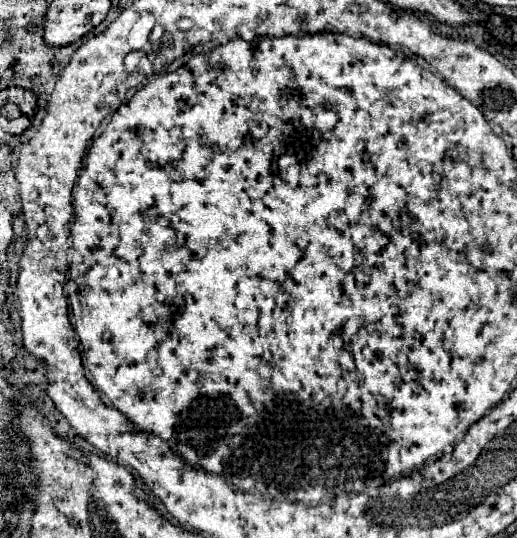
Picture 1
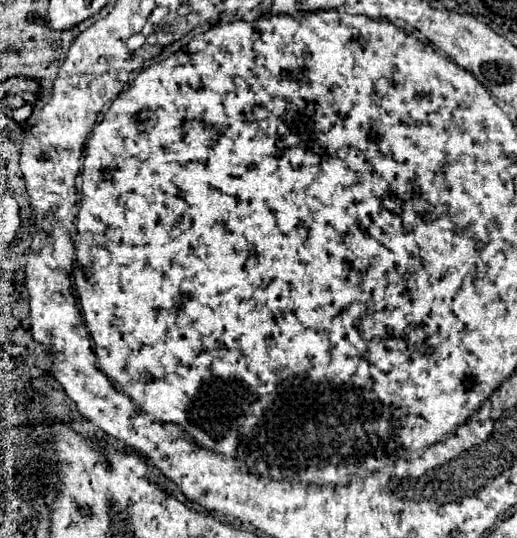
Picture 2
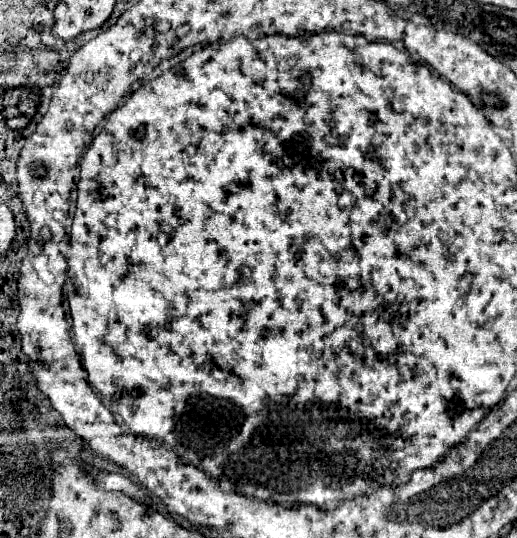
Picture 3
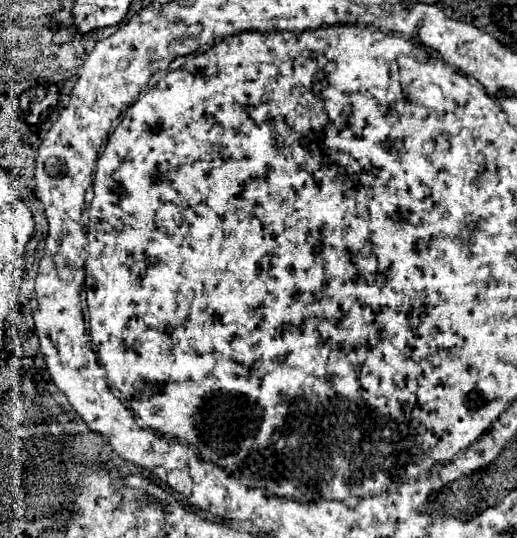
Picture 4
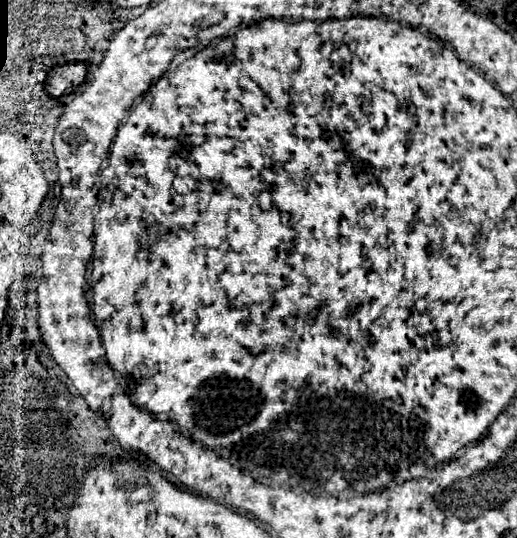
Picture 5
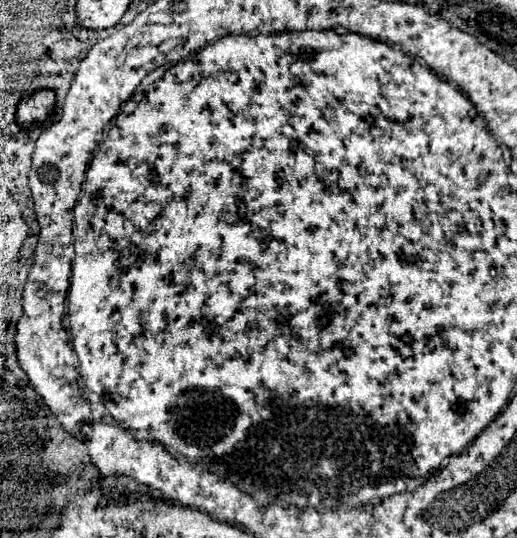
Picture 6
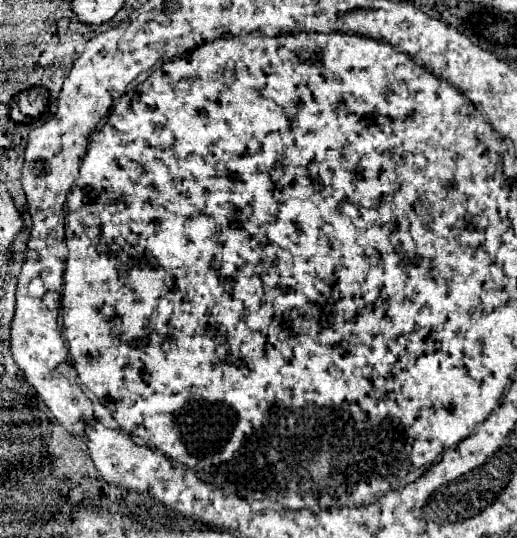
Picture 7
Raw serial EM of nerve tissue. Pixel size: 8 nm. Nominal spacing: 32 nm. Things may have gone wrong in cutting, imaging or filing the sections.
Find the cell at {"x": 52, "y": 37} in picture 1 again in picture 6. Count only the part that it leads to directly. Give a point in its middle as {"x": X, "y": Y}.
{"x": 102, "y": 7}

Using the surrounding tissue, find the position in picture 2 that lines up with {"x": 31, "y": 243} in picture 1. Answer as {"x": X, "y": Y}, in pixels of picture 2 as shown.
{"x": 37, "y": 232}

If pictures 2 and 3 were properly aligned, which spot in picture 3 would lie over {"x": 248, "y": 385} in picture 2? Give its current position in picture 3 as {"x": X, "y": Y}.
{"x": 236, "y": 403}

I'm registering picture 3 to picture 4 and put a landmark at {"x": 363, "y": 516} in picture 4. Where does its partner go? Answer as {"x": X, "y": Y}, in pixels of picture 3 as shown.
{"x": 342, "y": 522}

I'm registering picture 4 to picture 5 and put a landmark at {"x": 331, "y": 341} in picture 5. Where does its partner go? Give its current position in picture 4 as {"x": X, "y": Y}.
{"x": 320, "y": 350}

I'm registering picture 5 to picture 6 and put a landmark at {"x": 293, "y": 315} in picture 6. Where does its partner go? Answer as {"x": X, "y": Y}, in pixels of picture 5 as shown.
{"x": 326, "y": 305}

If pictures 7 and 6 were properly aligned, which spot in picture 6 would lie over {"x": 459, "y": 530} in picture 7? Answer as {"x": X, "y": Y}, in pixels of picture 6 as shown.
{"x": 465, "y": 536}

